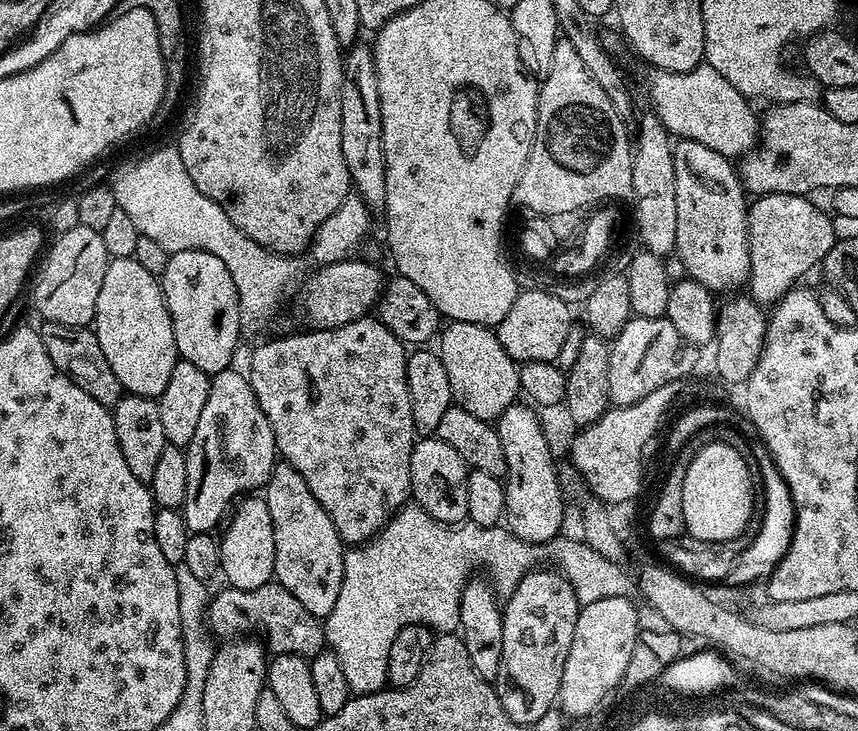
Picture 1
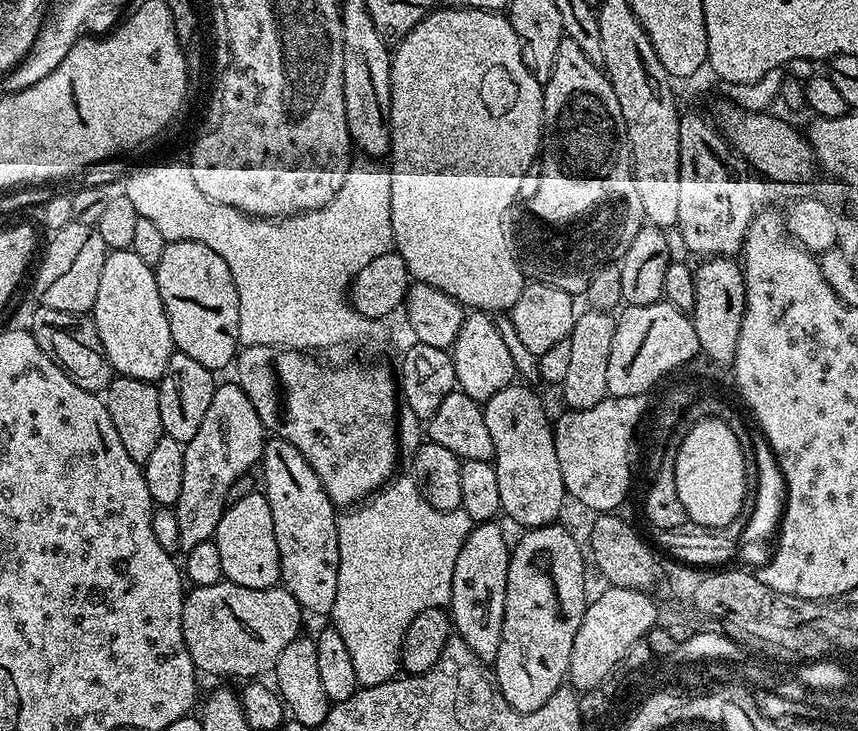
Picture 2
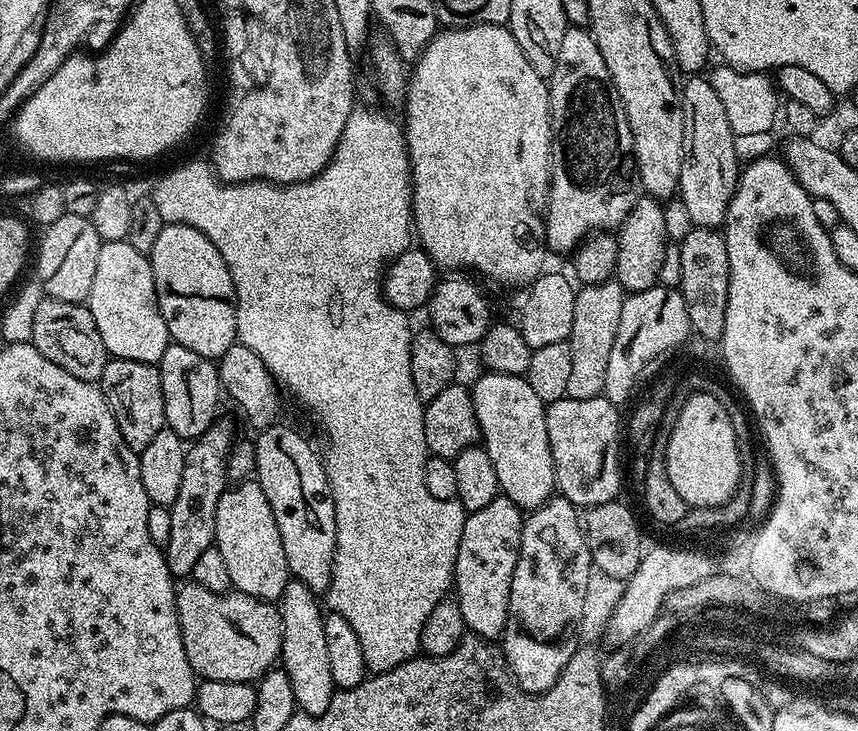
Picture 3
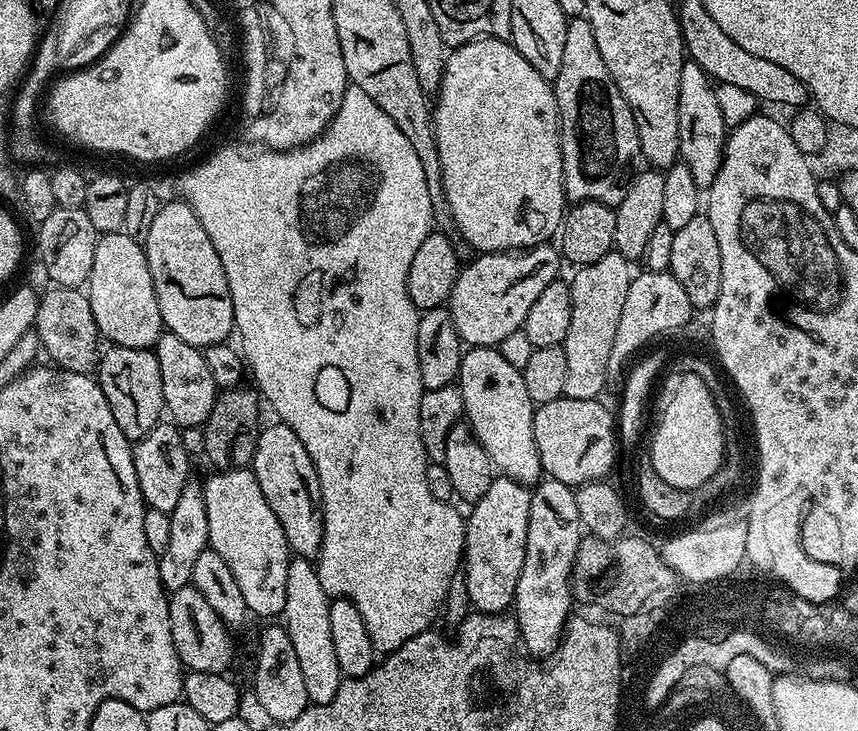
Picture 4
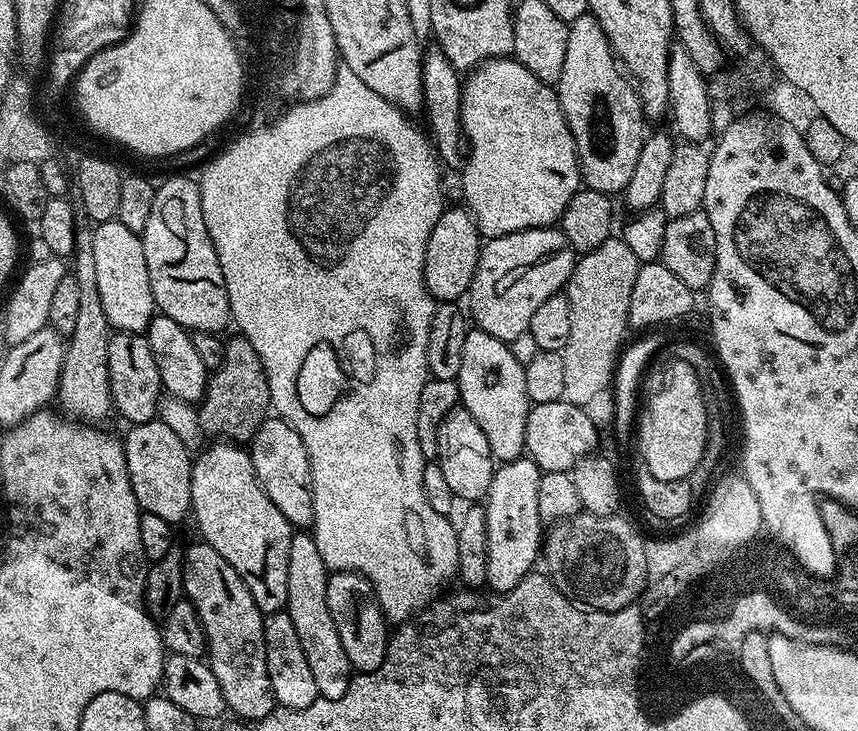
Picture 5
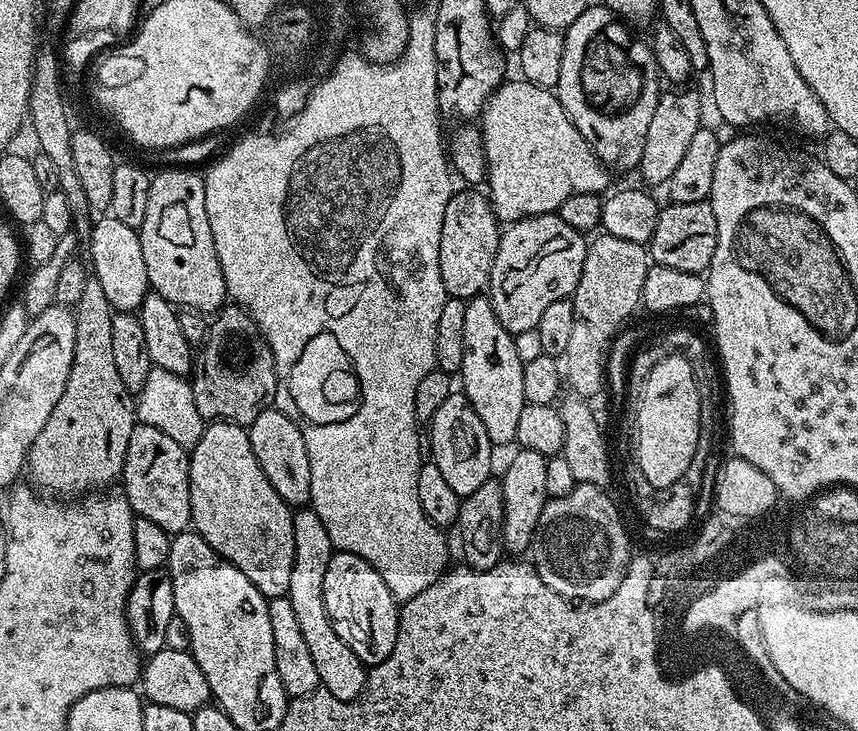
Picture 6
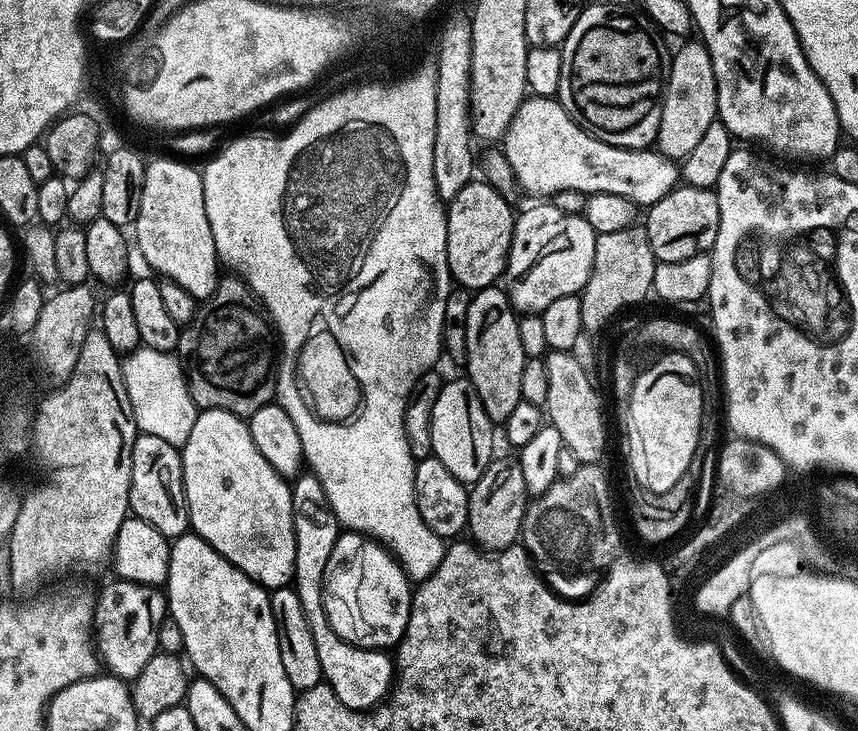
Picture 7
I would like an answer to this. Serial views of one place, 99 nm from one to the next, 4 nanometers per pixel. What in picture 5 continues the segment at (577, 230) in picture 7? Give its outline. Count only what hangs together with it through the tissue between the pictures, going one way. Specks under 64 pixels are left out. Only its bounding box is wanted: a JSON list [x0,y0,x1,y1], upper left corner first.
[466,226,578,342]

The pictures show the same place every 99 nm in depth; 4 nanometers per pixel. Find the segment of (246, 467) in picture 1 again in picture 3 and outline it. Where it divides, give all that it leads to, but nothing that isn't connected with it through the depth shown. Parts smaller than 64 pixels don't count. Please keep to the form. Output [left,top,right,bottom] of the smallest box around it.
[162,418,233,578]

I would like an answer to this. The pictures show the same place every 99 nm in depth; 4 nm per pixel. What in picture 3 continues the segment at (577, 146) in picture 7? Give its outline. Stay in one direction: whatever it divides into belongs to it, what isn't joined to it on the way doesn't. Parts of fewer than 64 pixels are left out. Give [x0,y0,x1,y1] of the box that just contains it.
[402,24,552,286]

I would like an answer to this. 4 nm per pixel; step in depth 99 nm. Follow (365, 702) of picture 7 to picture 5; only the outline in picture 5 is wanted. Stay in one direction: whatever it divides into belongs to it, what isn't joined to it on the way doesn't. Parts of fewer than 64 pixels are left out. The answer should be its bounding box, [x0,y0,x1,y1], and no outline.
[286,531,354,700]

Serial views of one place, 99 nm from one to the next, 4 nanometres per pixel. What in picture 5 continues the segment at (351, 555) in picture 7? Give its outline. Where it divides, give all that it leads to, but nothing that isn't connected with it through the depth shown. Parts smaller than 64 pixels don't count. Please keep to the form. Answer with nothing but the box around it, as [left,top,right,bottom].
[326,572,390,673]

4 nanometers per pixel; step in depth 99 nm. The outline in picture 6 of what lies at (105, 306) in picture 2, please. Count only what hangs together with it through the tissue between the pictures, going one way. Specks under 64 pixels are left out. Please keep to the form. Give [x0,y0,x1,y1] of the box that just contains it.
[86,214,150,312]

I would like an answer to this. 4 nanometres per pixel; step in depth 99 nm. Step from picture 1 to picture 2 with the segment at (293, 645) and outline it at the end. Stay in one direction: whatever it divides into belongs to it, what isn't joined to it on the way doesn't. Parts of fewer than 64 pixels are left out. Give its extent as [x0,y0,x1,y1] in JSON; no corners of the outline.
[182,578,302,678]

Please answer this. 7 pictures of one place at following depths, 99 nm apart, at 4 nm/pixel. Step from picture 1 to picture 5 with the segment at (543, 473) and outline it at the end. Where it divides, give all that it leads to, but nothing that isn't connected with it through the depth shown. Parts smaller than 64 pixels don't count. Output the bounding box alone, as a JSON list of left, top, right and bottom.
[458,327,530,461]

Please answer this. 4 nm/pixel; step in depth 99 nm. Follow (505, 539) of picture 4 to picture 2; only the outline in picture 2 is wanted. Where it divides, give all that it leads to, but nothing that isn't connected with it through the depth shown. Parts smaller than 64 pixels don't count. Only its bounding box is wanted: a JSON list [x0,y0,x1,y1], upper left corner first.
[450,522,510,661]

